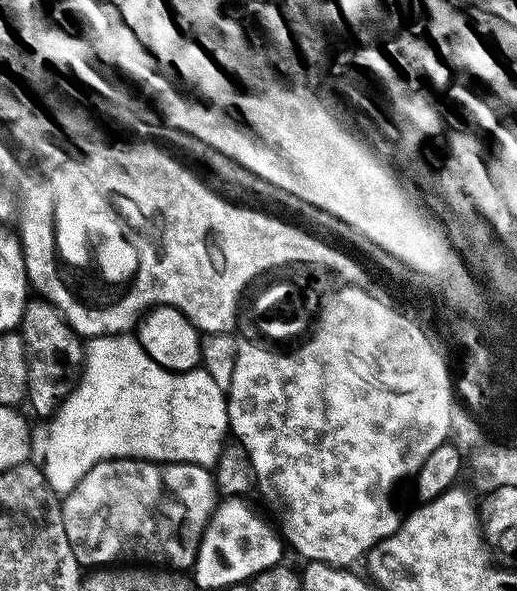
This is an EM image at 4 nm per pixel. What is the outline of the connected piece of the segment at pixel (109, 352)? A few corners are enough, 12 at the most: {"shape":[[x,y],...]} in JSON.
{"shape":[[138,336],[92,337],[31,430],[65,495],[102,461],[213,467],[227,395]]}

